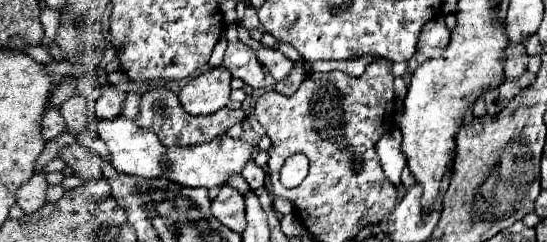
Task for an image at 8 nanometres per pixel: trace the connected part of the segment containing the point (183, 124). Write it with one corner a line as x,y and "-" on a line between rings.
148,86
146,92
140,94
140,110
134,118
134,124
152,130
164,146
192,146
200,142
210,142
212,138
226,134
228,128
244,122
246,118
246,112
242,108
240,110
222,108
208,116
190,116
188,112
184,112
184,108
178,106
178,102
180,102
178,94
168,90
166,86

